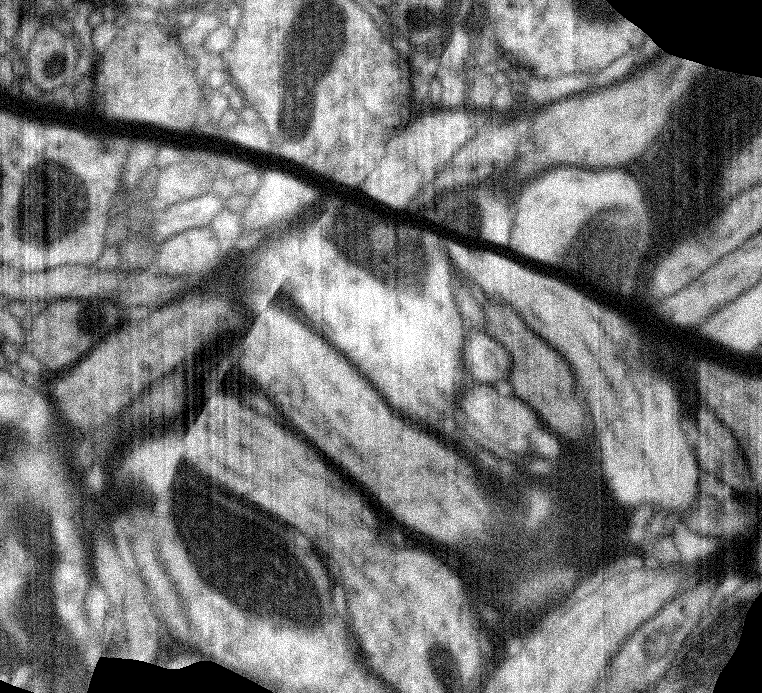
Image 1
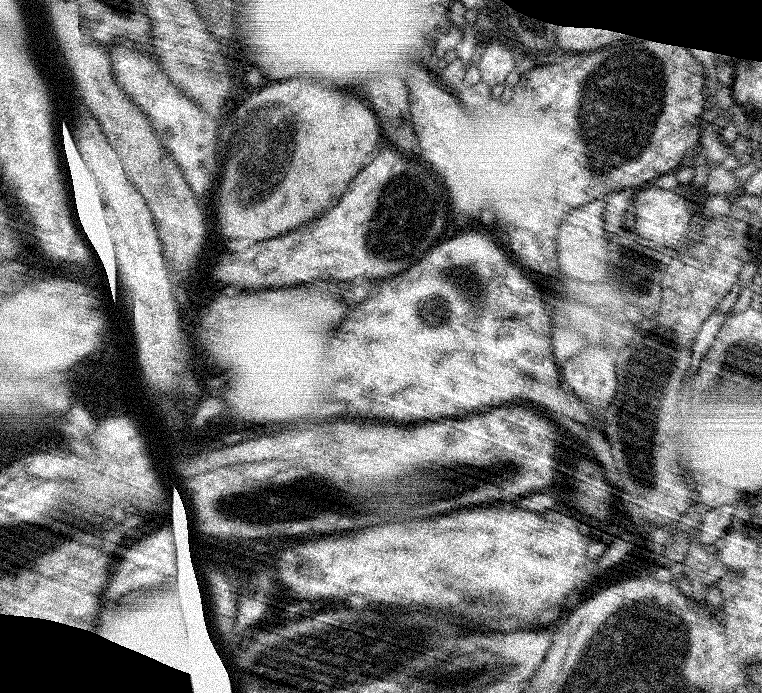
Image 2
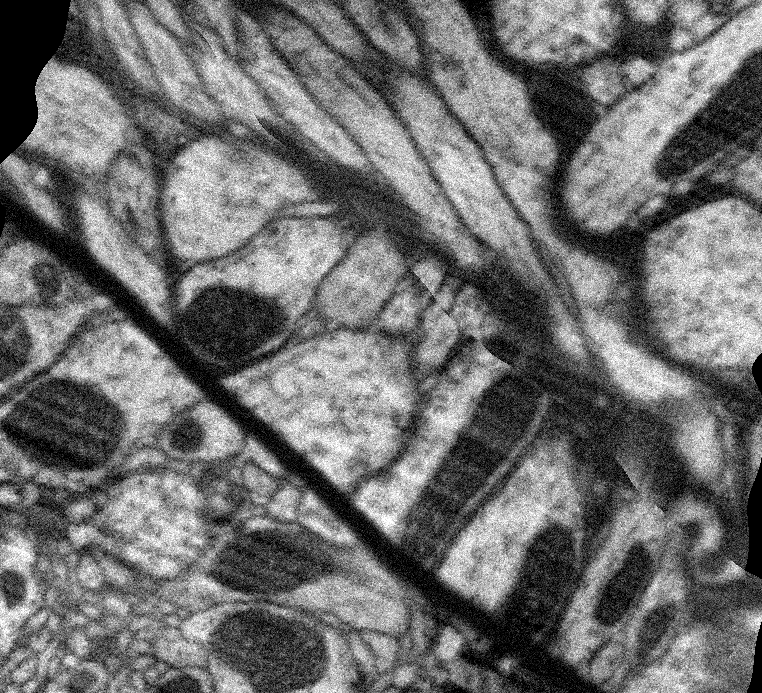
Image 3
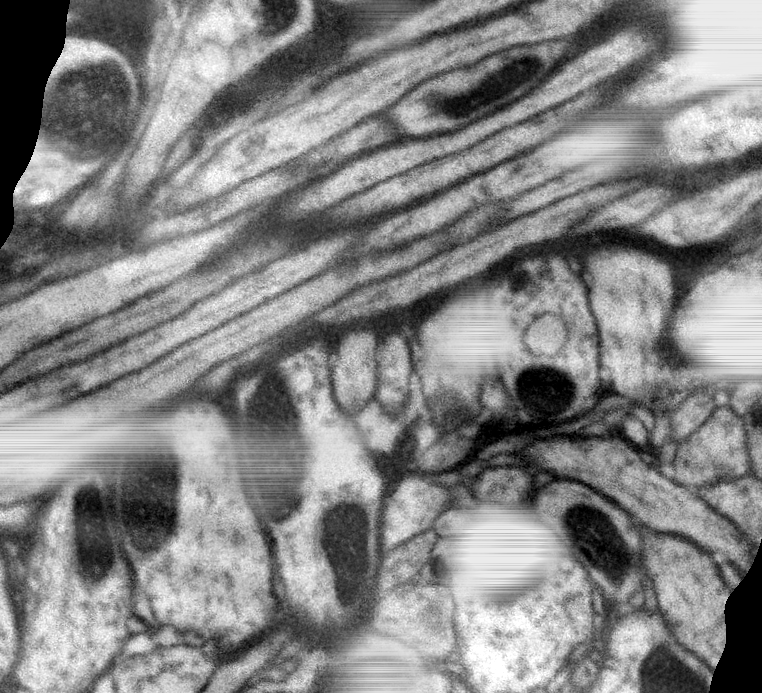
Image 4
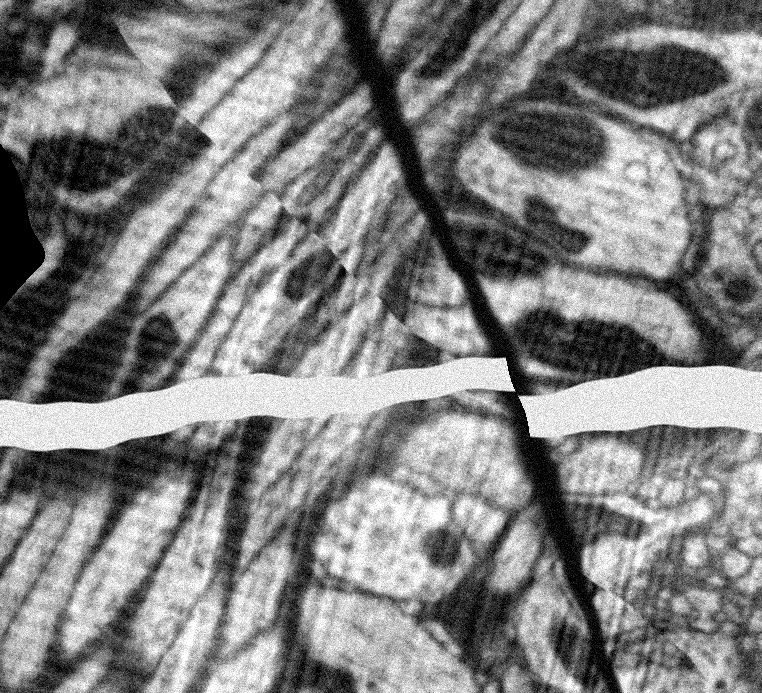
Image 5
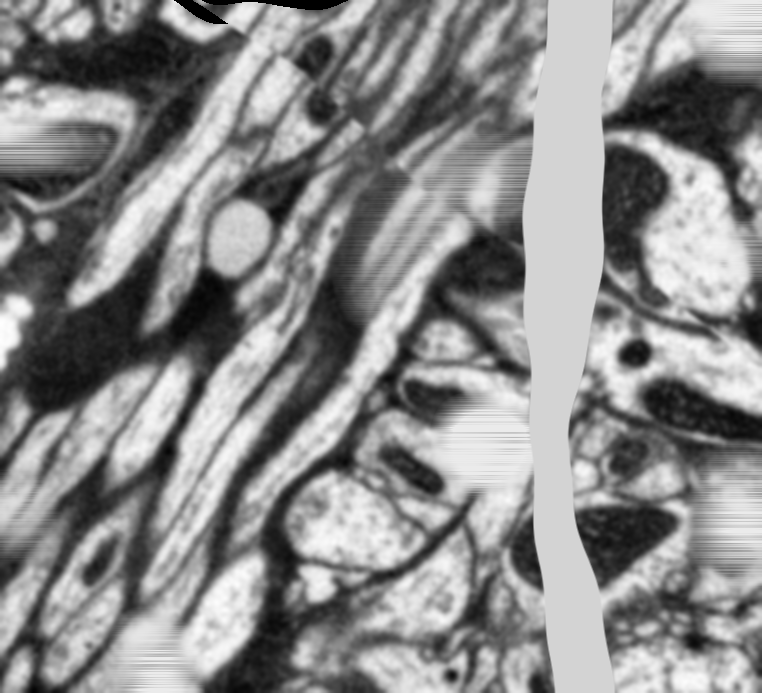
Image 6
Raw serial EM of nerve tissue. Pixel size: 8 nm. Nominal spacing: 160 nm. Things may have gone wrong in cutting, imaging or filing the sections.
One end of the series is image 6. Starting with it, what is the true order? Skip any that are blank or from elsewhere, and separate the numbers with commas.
6, 5, 4, 3, 2, 1

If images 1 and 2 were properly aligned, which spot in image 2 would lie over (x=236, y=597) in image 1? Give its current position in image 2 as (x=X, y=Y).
(x=354, y=684)

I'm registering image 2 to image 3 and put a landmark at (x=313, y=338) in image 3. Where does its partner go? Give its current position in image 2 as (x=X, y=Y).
(x=388, y=282)

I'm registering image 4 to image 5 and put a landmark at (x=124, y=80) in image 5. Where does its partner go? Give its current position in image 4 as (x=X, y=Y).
(x=191, y=17)

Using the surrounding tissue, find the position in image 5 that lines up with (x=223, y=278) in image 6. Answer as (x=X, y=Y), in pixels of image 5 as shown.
(x=267, y=257)

